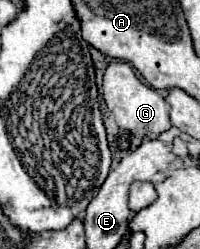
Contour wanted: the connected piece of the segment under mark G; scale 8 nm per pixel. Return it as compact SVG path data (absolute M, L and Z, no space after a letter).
M112 60L104 70L104 84L102 84L102 96L108 104L108 110L114 114L114 120L120 128L128 130L130 134L138 138L160 138L166 130L172 128L170 116L168 116L168 102L164 96L154 90L152 86L146 86L140 82L140 78L134 74L134 68L130 62L124 60Z

